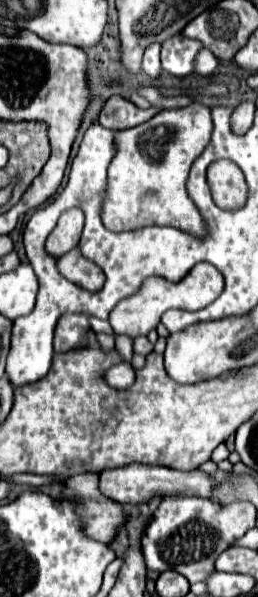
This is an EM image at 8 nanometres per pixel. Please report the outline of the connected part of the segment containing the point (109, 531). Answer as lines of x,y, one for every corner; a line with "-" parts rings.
82,473
70,477
66,481
66,495
72,501
78,501
76,507
88,523
86,533
96,541
110,543
116,535
116,529
124,523
124,511
120,503
100,495
98,475

